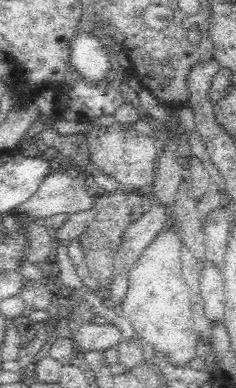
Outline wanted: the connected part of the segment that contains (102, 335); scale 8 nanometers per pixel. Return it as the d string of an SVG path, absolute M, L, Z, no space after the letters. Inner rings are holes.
M82 325L76 333L78 345L87 351L106 351L116 348L125 337L117 327L112 325Z

